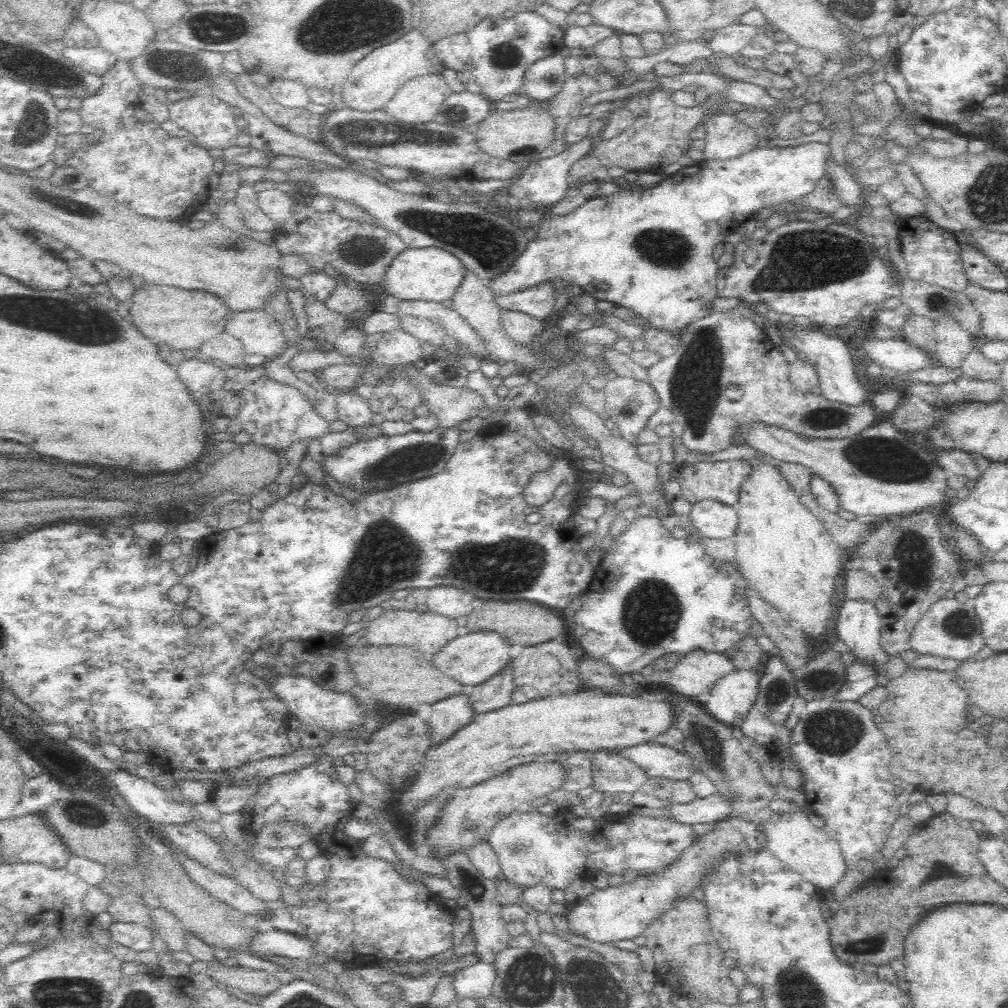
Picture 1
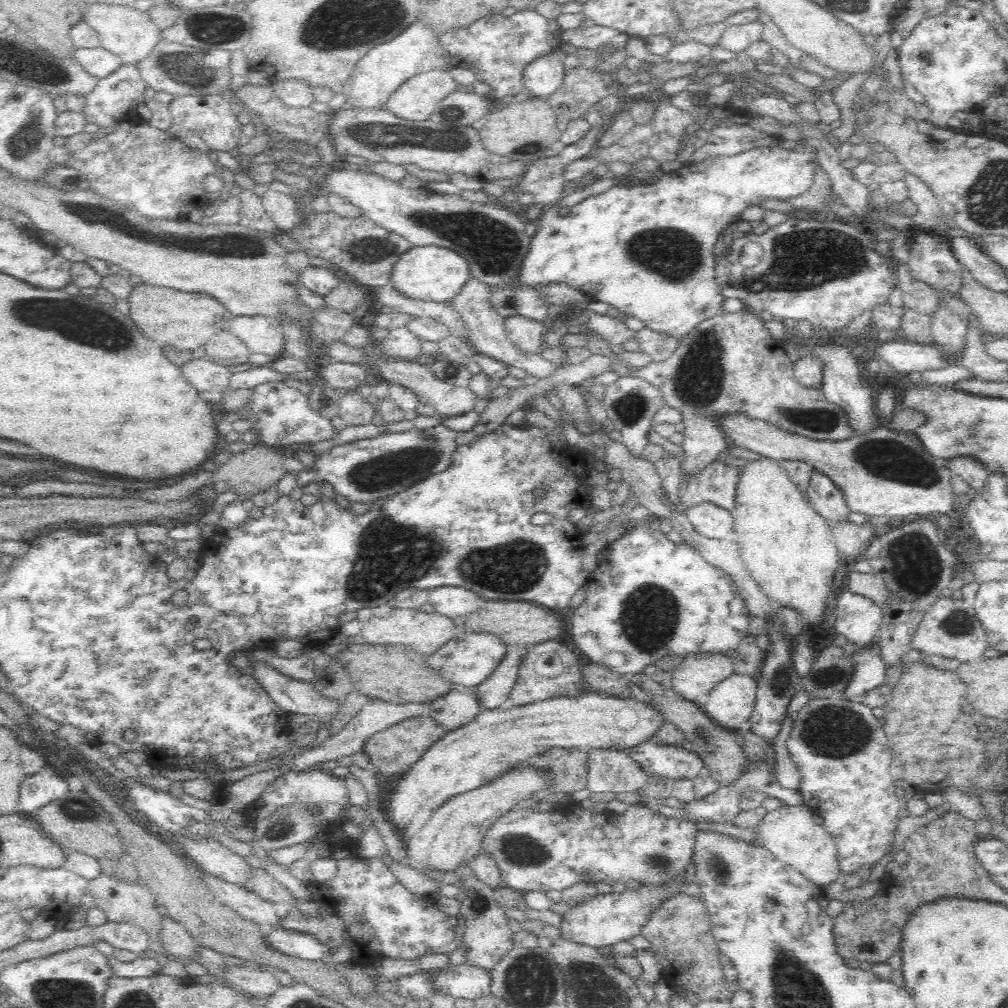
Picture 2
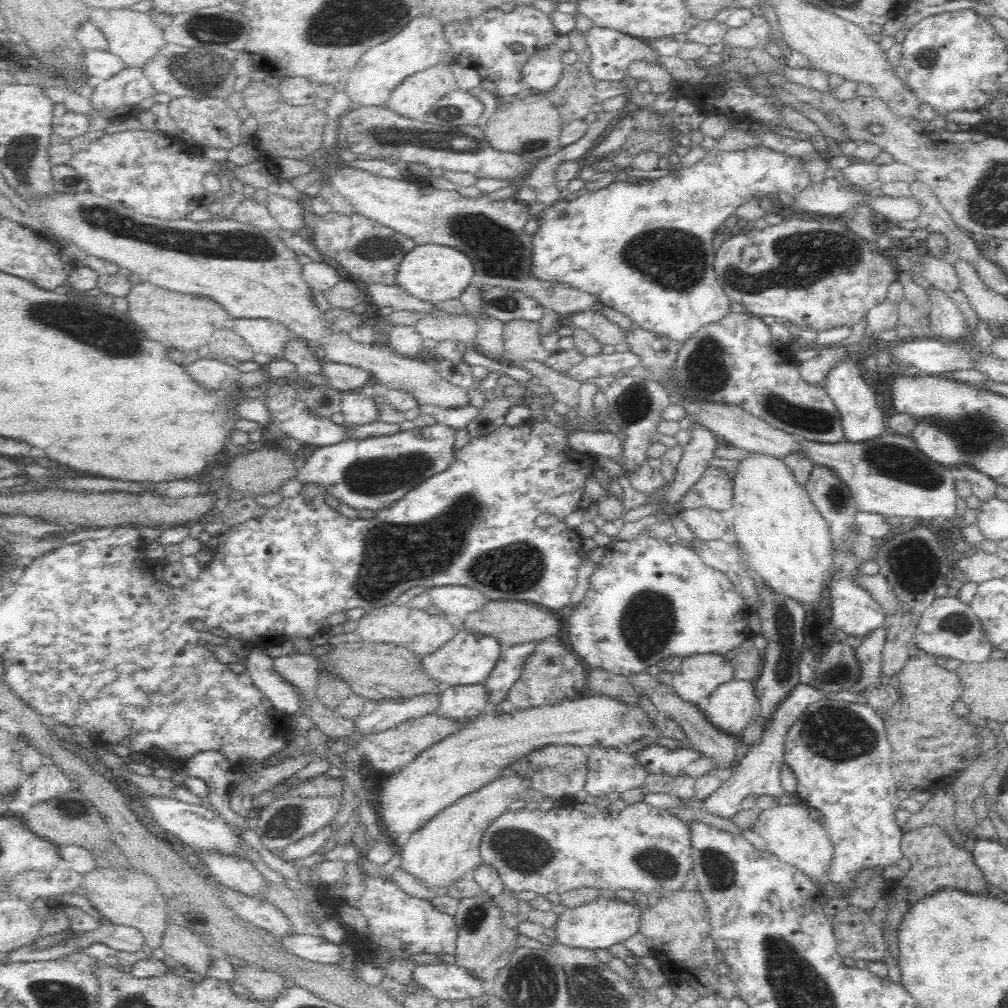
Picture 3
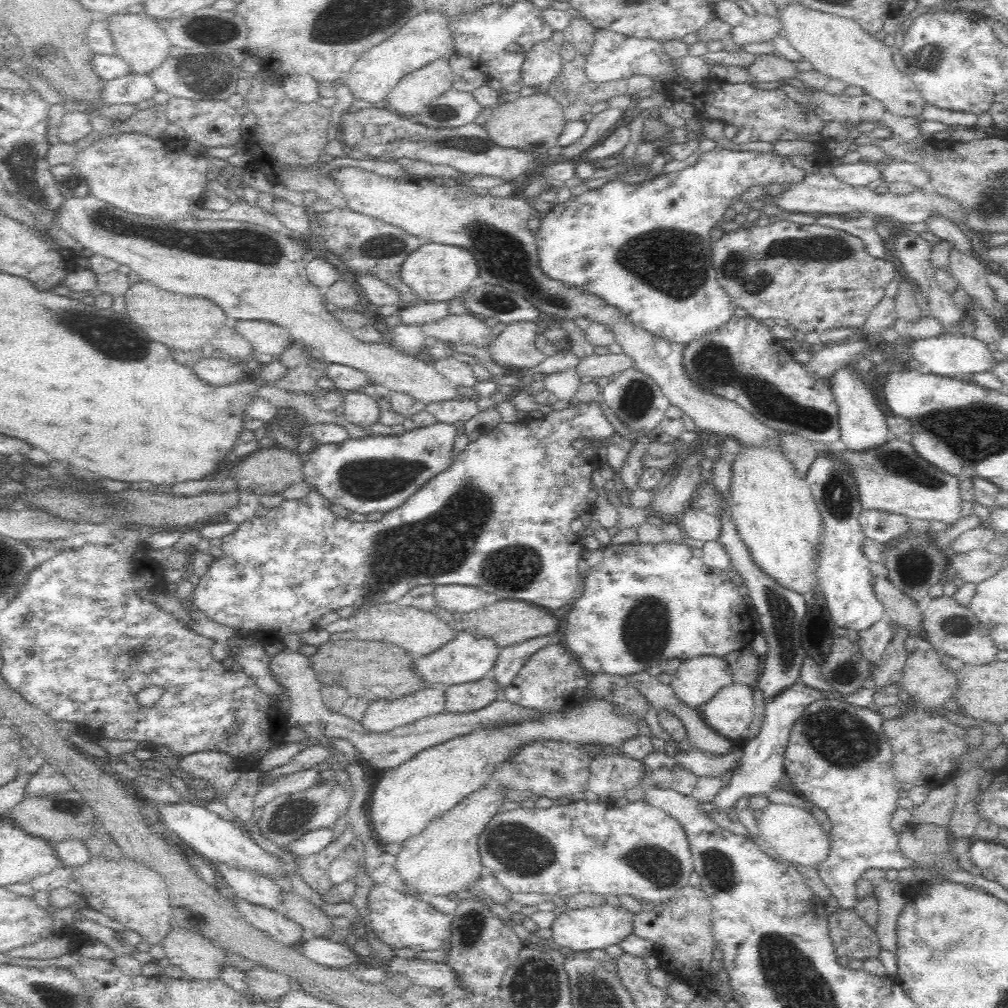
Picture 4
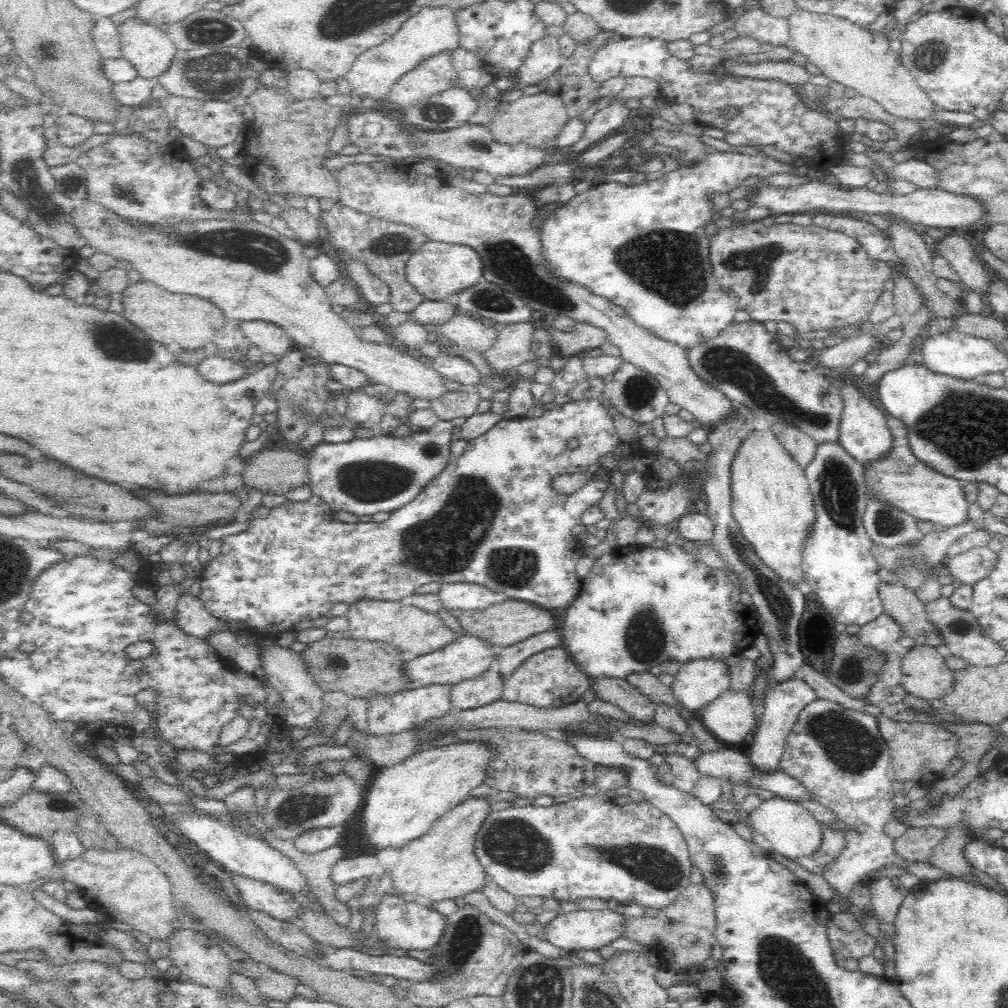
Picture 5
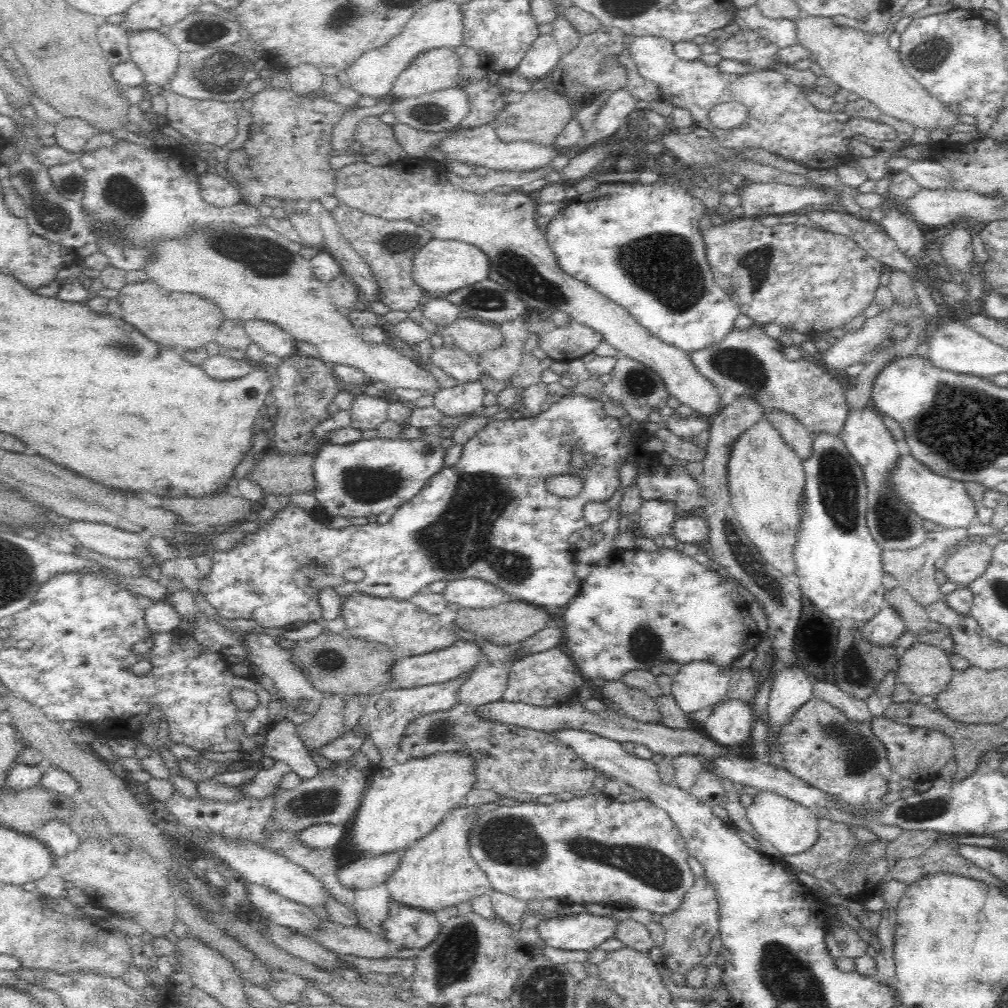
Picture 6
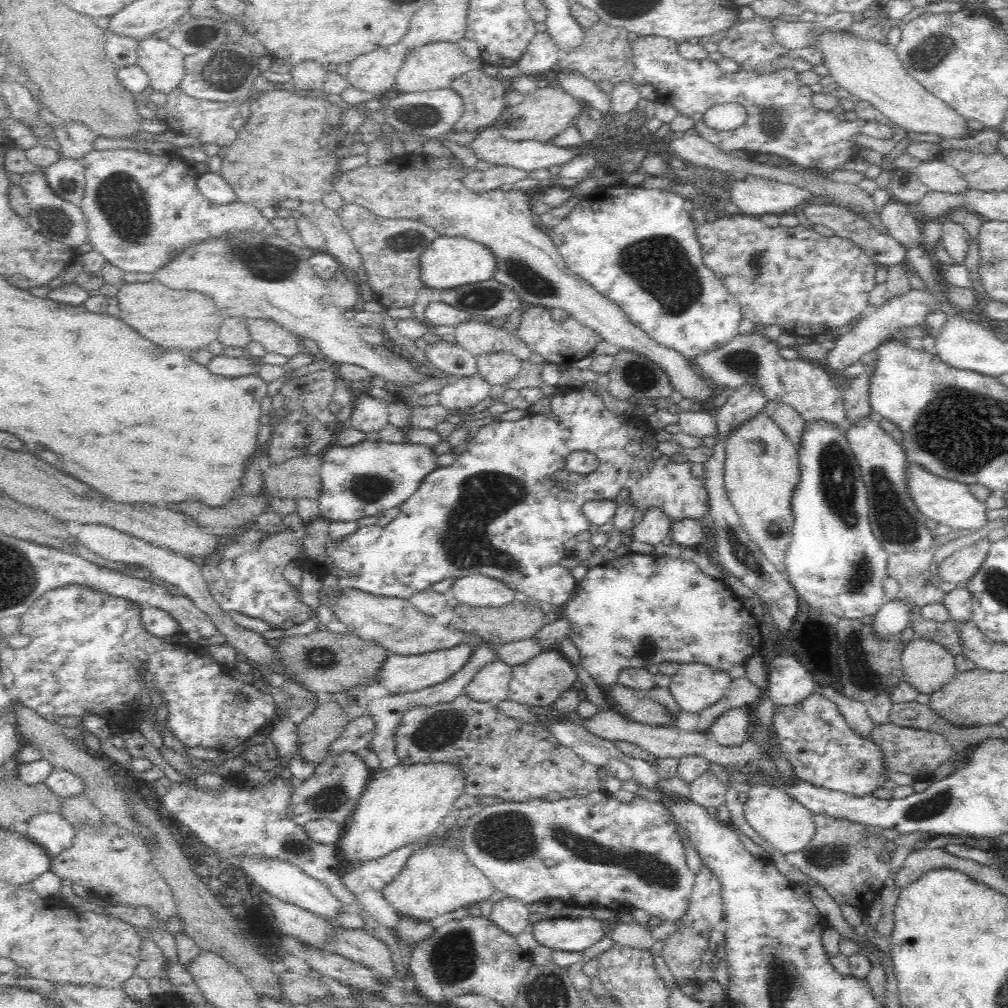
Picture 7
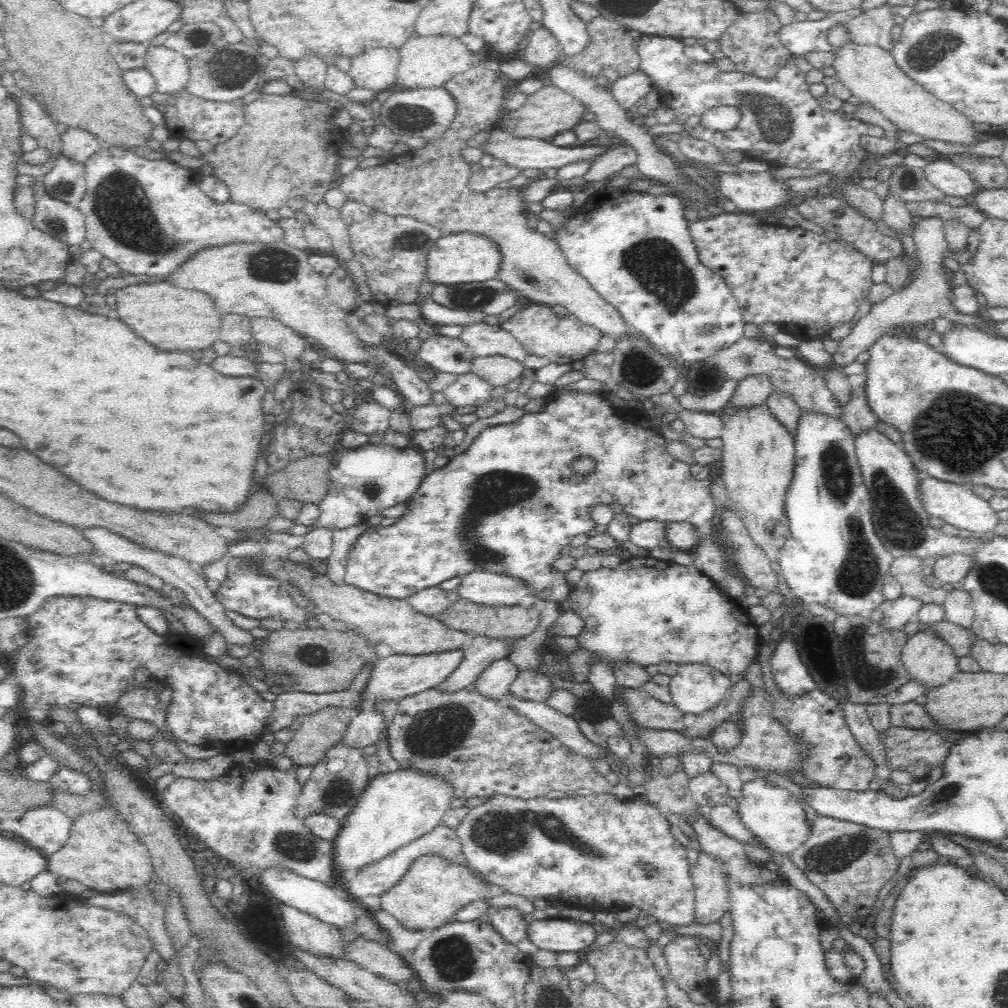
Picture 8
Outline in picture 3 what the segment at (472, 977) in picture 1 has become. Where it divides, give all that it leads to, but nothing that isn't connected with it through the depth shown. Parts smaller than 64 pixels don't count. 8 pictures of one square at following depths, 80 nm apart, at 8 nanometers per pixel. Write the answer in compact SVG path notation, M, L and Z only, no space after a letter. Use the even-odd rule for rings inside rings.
M456 964L417 966L413 979L425 986L432 996L446 1000L473 999L486 993L486 982L474 976L466 967Z

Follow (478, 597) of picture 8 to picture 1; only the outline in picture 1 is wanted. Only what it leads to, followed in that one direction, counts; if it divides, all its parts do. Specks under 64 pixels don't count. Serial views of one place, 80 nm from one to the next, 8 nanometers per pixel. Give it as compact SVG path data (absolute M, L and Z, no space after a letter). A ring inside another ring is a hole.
M448 586L428 590L425 600L425 606L428 606L430 612L452 619L467 615L474 608L472 604L478 604L474 595L458 590L458 588L448 588Z

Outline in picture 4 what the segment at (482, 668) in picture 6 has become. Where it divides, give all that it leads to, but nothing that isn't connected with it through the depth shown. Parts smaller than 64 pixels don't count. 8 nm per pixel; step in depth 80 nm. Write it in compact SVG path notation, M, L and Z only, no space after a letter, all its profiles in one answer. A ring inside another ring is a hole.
M491 671L478 682L444 687L444 714L472 714L497 701L496 682Z

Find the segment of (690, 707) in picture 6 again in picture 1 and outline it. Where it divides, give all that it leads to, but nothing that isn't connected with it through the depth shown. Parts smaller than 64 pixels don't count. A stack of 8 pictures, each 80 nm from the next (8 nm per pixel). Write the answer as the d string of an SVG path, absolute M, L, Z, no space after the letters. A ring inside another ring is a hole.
M696 650L684 655L670 669L666 684L679 696L695 700L700 694L709 693L717 681L734 670L733 663L724 654Z

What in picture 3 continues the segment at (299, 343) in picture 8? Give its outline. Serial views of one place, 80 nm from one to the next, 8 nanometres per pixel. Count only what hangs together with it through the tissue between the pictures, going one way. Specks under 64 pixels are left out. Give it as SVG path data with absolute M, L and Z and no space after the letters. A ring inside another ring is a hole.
M270 318L231 319L227 327L240 336L240 338L244 339L244 342L248 344L248 347L250 347L250 350L254 352L254 354L262 352L262 354L268 354L268 356L281 356L282 351L288 345L289 336L291 334L286 326Z

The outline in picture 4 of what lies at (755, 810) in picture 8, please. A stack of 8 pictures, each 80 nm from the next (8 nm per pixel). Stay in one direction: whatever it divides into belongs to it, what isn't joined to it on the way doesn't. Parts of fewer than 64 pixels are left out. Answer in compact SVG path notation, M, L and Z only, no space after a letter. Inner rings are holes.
M770 803L766 808L753 811L754 821L757 822L759 837L764 840L767 847L790 862L800 864L806 868L819 870L819 866L828 858L831 851L831 842L828 833L822 829L814 819L810 810L803 805L784 805Z

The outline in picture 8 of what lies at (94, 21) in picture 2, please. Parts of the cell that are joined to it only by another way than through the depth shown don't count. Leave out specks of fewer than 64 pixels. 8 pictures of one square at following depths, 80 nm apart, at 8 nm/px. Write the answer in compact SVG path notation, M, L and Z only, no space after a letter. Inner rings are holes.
M165 43L146 44L144 68L154 77L154 91L168 95L184 89L188 81L186 58L179 52L168 48Z

